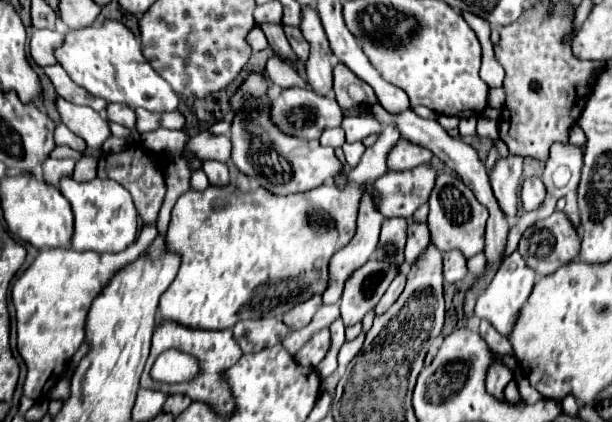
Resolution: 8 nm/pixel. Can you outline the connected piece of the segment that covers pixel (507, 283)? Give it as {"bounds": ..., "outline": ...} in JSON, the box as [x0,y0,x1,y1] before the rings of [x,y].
{"bounds":[474,253,536,335],"outline":[[[512,253],[508,259],[504,259],[504,263],[500,265],[498,273],[494,275],[494,279],[486,287],[486,291],[478,297],[474,313],[480,319],[488,319],[496,327],[496,331],[500,331],[502,335],[508,335],[512,329],[512,323],[516,319],[516,313],[520,311],[520,307],[524,305],[524,301],[528,299],[528,295],[534,287],[534,281],[536,281],[536,273],[530,271],[530,267],[524,263],[524,259],[520,259],[520,253]]]}

